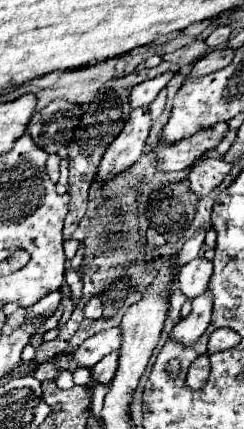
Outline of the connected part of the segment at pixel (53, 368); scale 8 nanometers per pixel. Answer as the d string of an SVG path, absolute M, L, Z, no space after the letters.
M120 328L104 330L84 340L74 352L54 356L50 362L40 364L38 370L34 372L34 378L38 378L40 382L46 382L46 380L56 380L56 376L62 370L76 372L78 368L92 368L106 354L116 352L118 348L120 348Z

